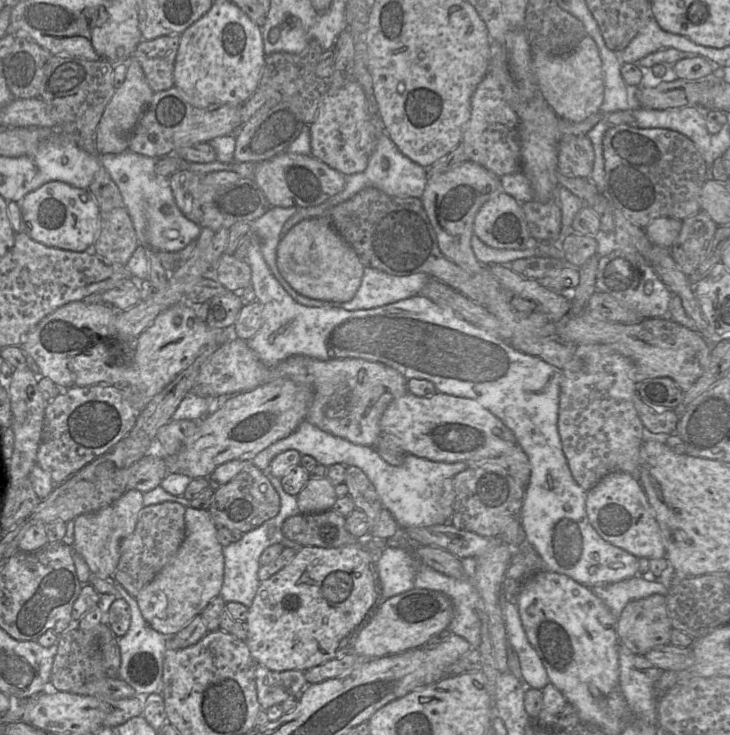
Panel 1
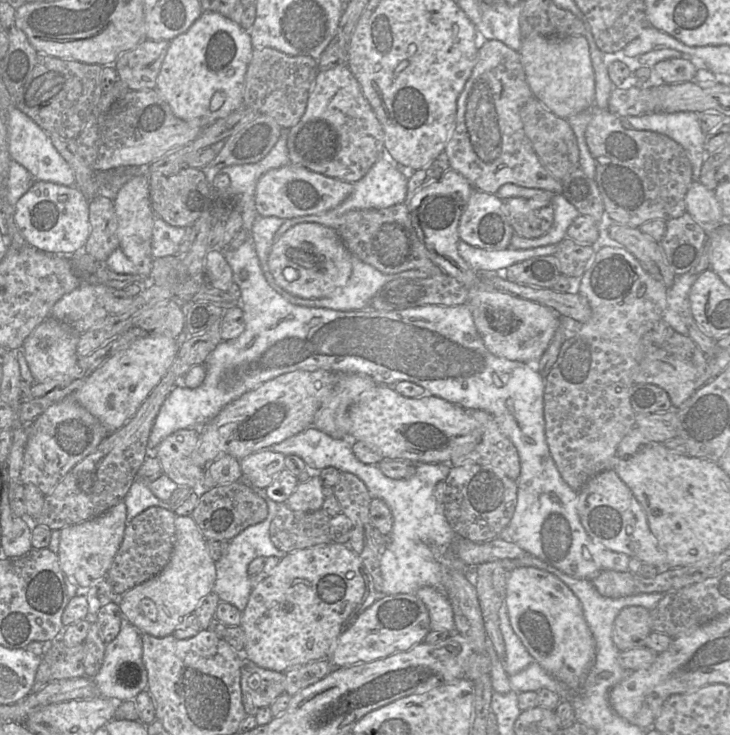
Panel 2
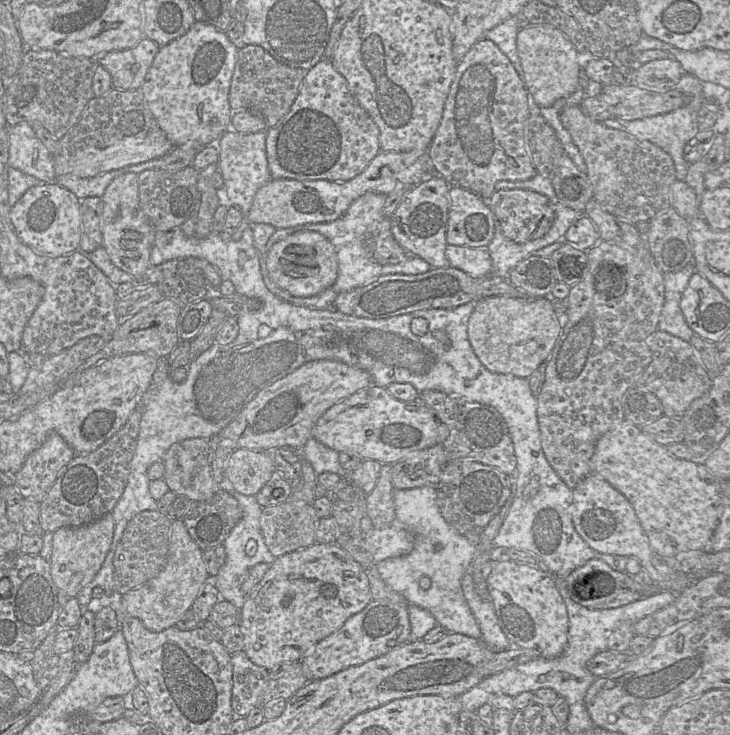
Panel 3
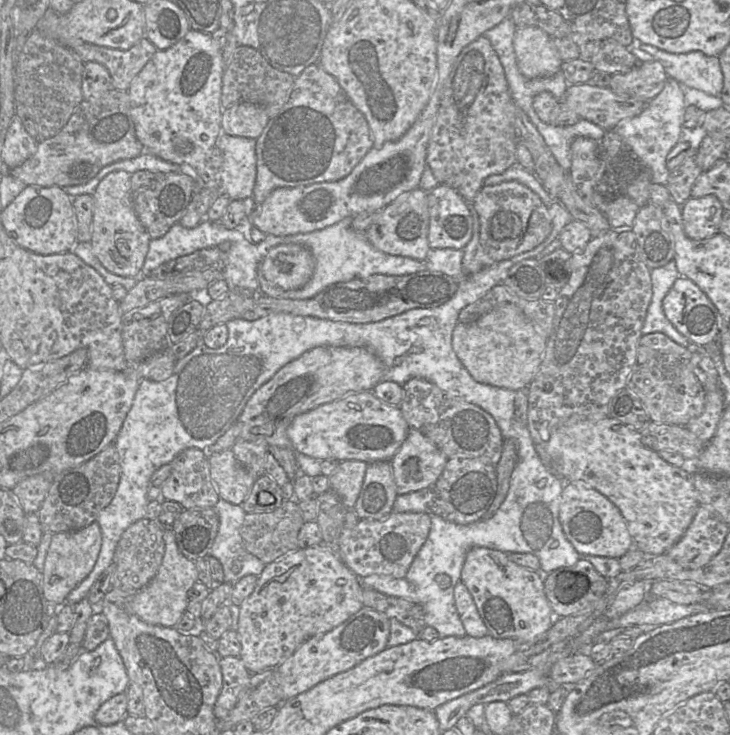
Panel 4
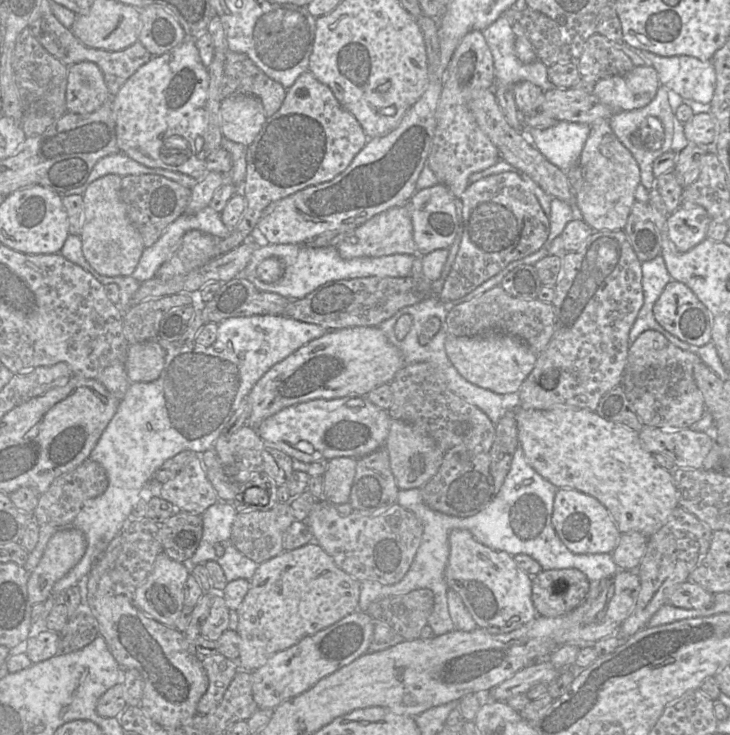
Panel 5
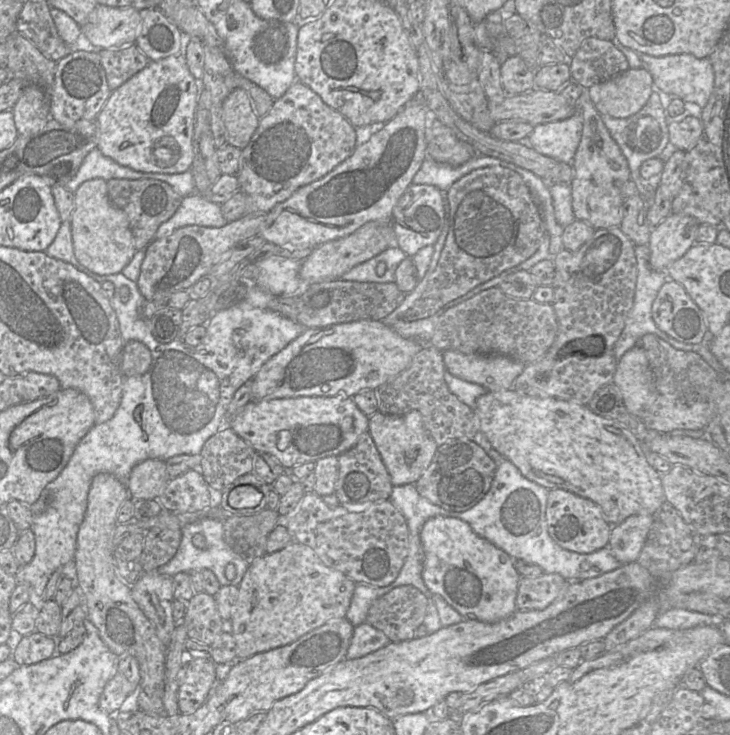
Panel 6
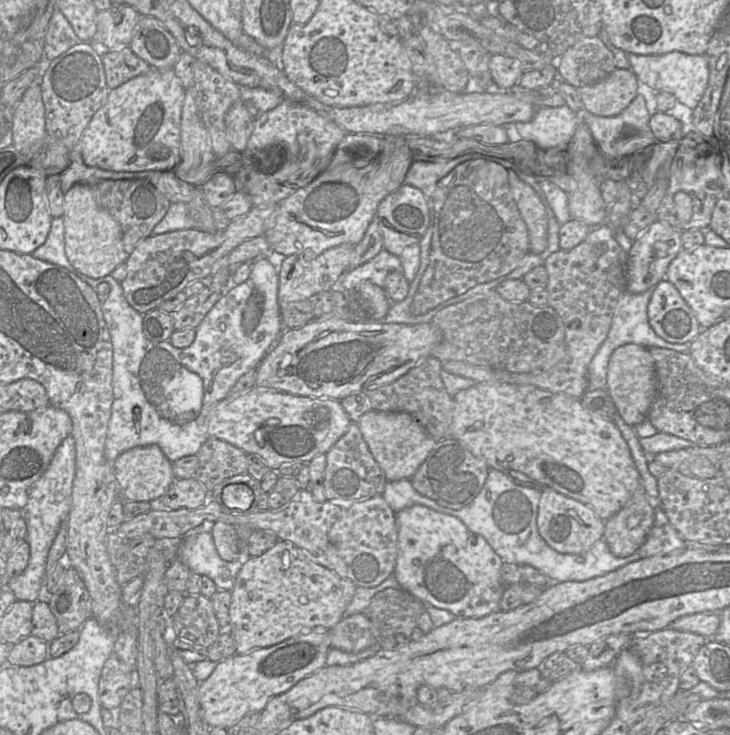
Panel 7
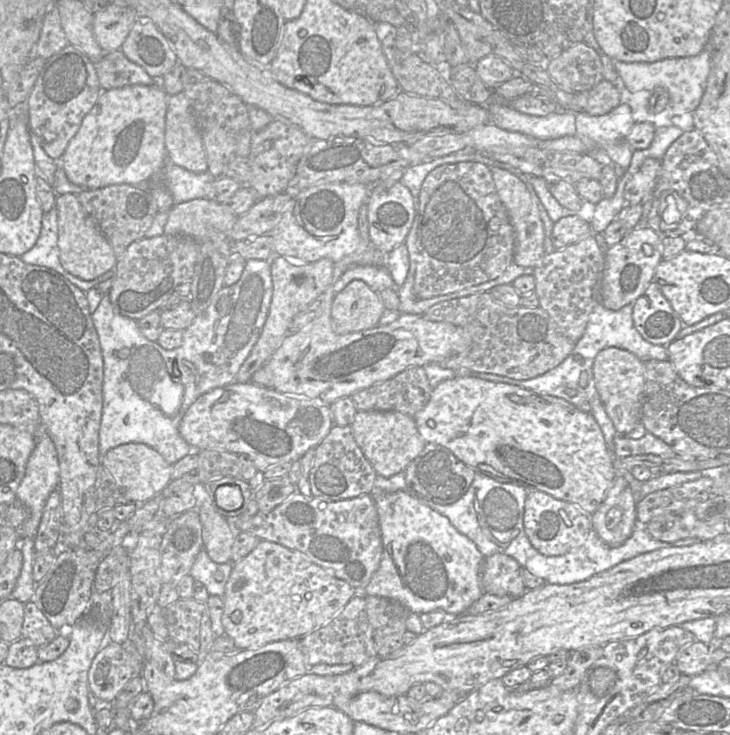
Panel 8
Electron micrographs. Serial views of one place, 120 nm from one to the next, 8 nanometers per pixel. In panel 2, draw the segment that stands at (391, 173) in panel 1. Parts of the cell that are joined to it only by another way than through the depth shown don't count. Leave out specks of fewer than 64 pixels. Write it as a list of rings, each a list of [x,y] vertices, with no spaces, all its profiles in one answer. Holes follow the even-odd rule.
[[[385,152],[372,165],[366,175],[358,182],[354,183],[353,192],[337,207],[313,215],[299,216],[291,219],[291,224],[317,223],[332,229],[339,226],[339,219],[348,211],[360,209],[384,209],[397,204],[401,204],[408,199],[407,183],[409,174],[407,170],[401,168],[393,162]]]

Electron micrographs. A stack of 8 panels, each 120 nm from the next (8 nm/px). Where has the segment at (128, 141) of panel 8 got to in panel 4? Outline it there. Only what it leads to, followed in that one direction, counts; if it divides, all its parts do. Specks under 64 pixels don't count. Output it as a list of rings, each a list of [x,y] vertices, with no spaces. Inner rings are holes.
[[[189,29],[171,47],[156,50],[127,90],[136,136],[144,152],[177,165],[191,166],[197,174],[196,184],[200,187],[217,187],[218,171],[207,165],[206,154],[216,146],[222,133],[221,91],[224,70],[221,49],[214,43],[211,34]]]

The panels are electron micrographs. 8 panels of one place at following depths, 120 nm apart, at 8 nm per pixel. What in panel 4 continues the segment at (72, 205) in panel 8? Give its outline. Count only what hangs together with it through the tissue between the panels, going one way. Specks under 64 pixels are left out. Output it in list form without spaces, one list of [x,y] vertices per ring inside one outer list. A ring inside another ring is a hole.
[[[115,171],[106,175],[94,194],[91,246],[94,255],[111,273],[122,277],[141,277],[152,240],[134,212],[131,200],[131,174]]]

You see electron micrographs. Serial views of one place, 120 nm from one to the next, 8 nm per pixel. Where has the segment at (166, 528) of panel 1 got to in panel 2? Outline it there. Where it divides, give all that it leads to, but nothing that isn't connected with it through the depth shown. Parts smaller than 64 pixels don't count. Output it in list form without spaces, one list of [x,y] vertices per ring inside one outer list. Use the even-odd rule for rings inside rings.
[[[152,506],[127,523],[121,545],[106,575],[117,594],[124,594],[158,575],[166,567],[175,544],[175,518],[173,511]]]

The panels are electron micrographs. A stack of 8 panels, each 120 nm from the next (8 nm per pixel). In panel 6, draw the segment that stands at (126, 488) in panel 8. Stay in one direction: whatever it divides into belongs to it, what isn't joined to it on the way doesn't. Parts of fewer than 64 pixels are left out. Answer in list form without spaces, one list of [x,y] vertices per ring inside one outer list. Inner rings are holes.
[[[147,459],[132,468],[126,487],[134,500],[158,500],[170,479],[165,461]]]

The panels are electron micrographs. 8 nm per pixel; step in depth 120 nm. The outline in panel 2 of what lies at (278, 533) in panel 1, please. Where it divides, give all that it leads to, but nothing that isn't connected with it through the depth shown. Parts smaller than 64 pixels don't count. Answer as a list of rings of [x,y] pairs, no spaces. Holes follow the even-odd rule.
[[[252,488],[260,497],[262,497],[268,506],[268,515],[262,522],[249,526],[235,536],[229,543],[229,548],[226,555],[222,556],[216,565],[216,579],[213,591],[219,596],[220,601],[230,603],[239,609],[241,612],[246,608],[250,593],[253,589],[250,583],[250,576],[248,574],[249,564],[257,557],[271,557],[275,556],[282,559],[287,555],[286,552],[276,548],[269,535],[270,523],[275,518],[279,504],[269,499],[266,495],[266,490]]]

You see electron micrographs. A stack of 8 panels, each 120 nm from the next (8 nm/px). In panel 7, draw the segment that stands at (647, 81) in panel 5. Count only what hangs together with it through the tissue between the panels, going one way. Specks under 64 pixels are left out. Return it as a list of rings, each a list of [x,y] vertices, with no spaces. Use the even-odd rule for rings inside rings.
[[[615,69],[608,77],[578,89],[585,108],[600,117],[624,111],[638,95],[639,80],[631,69]]]

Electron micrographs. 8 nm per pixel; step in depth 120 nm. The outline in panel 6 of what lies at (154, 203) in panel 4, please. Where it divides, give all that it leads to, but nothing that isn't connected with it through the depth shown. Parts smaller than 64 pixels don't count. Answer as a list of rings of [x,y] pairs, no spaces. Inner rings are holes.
[[[110,179],[107,191],[110,202],[128,217],[136,251],[145,250],[154,240],[159,226],[174,215],[183,200],[169,184],[153,179]]]

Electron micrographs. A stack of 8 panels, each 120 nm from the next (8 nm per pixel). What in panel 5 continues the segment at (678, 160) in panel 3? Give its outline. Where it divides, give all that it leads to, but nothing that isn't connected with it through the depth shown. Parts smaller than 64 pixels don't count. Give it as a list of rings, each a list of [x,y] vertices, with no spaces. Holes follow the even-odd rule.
[[[661,85],[654,99],[646,106],[629,111],[617,111],[609,119],[613,132],[637,161],[640,168],[640,183],[648,190],[656,187],[657,177],[653,174],[653,162],[671,150],[675,124],[678,122],[670,105],[670,91]]]

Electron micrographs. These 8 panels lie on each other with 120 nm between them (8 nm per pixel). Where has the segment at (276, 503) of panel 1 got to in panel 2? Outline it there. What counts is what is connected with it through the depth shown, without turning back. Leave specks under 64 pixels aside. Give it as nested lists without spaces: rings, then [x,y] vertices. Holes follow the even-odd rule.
[[[240,480],[213,487],[203,493],[191,517],[206,541],[231,541],[247,527],[265,520],[267,515],[266,501],[254,492],[250,485]]]

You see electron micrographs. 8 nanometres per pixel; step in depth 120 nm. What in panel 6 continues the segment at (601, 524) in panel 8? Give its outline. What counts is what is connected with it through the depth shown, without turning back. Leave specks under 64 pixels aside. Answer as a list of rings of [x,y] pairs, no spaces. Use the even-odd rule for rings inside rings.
[[[634,514],[623,522],[612,526],[608,548],[621,563],[635,562],[645,544],[654,516]]]

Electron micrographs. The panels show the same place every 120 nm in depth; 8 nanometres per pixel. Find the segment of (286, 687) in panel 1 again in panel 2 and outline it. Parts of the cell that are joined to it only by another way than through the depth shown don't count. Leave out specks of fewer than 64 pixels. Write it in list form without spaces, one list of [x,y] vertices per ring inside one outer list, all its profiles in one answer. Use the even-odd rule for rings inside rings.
[[[243,654],[241,664],[242,703],[249,716],[255,716],[263,707],[269,707],[285,694],[286,678],[283,672],[264,669]]]

